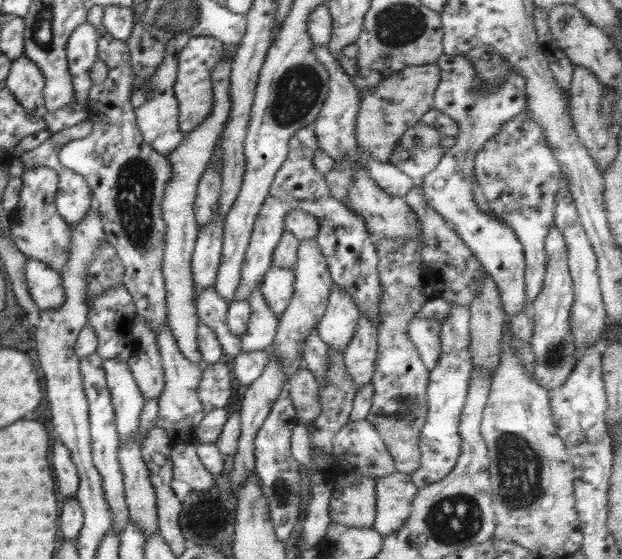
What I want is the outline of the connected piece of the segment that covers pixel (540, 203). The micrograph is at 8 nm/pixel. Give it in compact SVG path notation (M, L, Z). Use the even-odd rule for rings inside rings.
M525 109L509 120L484 143L474 157L474 178L482 187L484 198L495 216L503 220L522 243L525 254L525 293L528 310L517 315L509 315L509 330L513 334L513 346L522 364L533 376L534 353L531 345L533 318L530 306L542 290L546 270L545 238L554 222L556 192L562 184L559 164L554 158L549 142L545 140L543 128Z

